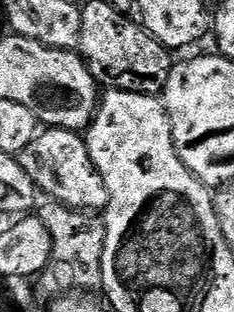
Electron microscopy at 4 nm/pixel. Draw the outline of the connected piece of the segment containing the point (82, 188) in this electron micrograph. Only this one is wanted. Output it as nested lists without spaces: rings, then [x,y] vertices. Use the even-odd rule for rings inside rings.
[[[43,128],[38,137],[32,139],[32,143],[28,143],[28,147],[24,147],[22,153],[17,154],[16,160],[20,163],[20,167],[24,167],[28,179],[32,179],[35,190],[42,192],[43,189],[47,193],[45,195],[47,198],[59,201],[60,204],[67,205],[69,209],[105,210],[108,203],[108,187],[104,183],[100,171],[92,163],[92,155],[86,146],[86,138],[81,132],[72,129]]]

